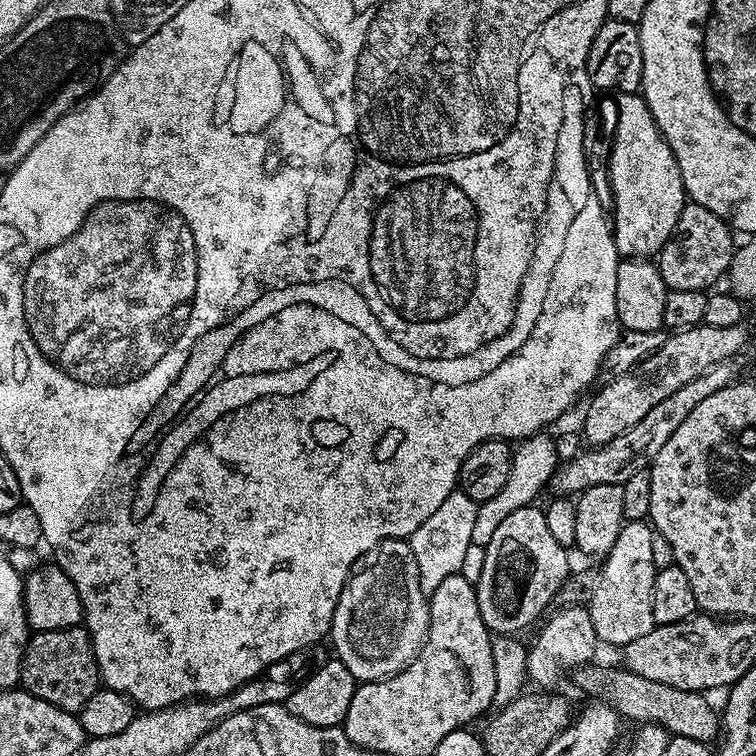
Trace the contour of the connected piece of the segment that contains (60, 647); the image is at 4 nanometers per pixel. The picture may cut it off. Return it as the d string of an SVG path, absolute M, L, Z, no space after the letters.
M77 626L66 630L32 632L24 647L24 661L20 667L20 684L23 691L34 694L67 712L79 713L90 694L102 686L94 646L87 628Z

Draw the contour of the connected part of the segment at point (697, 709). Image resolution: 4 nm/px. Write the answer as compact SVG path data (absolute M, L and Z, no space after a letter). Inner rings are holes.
M600 662L580 665L571 673L570 679L595 701L604 701L619 712L625 721L636 720L637 725L660 724L672 736L697 739L702 744L711 745L722 731L722 716L708 705L709 698L703 692L675 689L662 682L650 681L632 673L625 666L603 668Z

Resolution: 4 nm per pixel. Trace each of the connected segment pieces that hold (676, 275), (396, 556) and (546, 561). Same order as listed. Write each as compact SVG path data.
M685 203L682 214L678 214L678 226L674 226L672 237L665 242L658 253L660 273L669 290L711 289L716 279L727 273L734 243L733 229L718 214L706 210L701 204Z
M407 539L383 540L357 560L344 583L330 633L330 648L335 659L340 660L346 670L350 670L357 682L389 680L391 676L397 676L411 660L420 655L420 648L428 636L428 602L429 597L422 590L418 578L418 562L414 562L414 550Z
M524 507L507 515L499 523L498 530L494 531L494 536L490 539L488 546L483 549L484 561L480 564L480 577L475 577L474 583L478 610L482 614L482 622L487 626L489 633L520 634L523 628L530 627L532 623L535 625L549 611L548 603L561 595L563 582L569 576L569 549L562 547L552 537L550 530L546 527L544 508L536 507Z

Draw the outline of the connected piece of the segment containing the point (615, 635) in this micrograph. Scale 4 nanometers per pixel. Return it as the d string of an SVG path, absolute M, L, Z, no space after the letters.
M629 520L624 523L608 555L598 568L597 590L587 605L594 622L597 641L620 640L627 642L640 638L656 626L654 622L654 578L658 569L654 566L653 545L650 534L654 531L648 520Z

